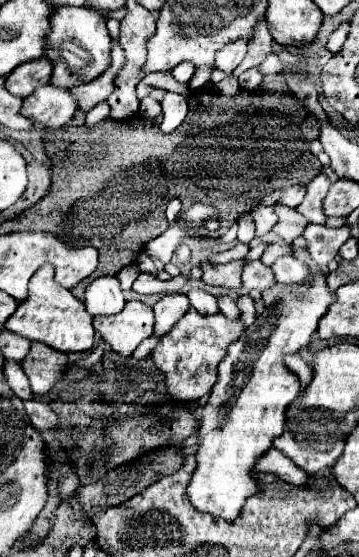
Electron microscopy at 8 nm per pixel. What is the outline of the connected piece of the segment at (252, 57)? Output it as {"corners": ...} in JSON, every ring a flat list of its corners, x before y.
{"corners":[[258,20,256,22,256,28,252,28,252,38,248,42,248,52,246,52,246,58,240,62,240,66,232,72,234,78,238,78,242,72,246,72,248,68,254,68,258,66,264,56,272,52,272,36,268,32,268,26,266,26,266,20]]}

